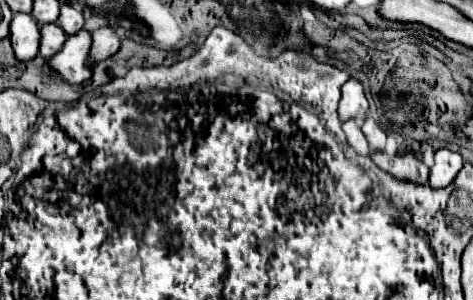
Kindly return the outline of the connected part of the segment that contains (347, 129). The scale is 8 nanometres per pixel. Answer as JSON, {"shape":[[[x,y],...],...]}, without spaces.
{"shape":[[[348,121],[346,125],[342,125],[342,129],[344,129],[344,133],[346,133],[346,141],[348,141],[348,145],[350,145],[358,155],[370,155],[366,137],[362,137],[360,125],[358,125],[356,121]]]}

